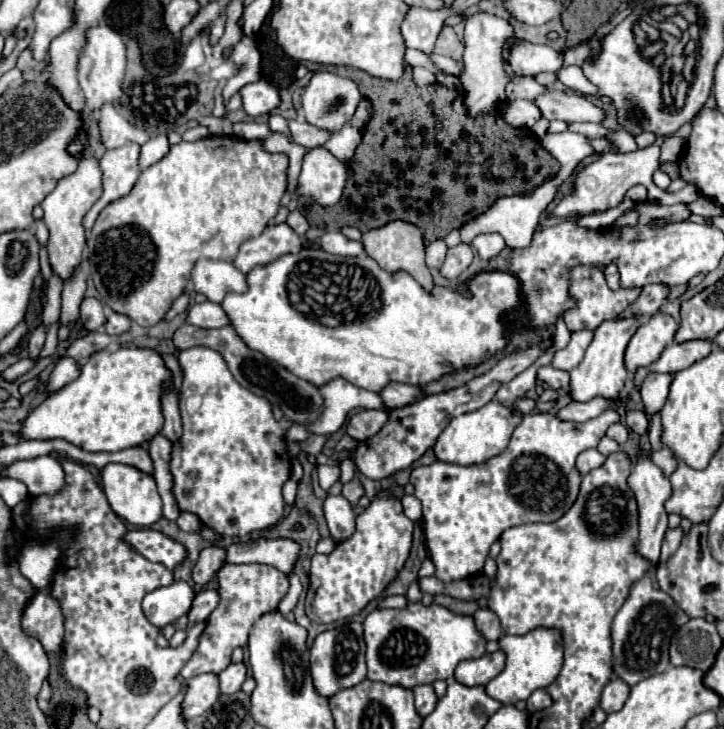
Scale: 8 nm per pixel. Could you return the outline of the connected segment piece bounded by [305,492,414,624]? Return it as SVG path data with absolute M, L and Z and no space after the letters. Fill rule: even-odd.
M382 492L368 508L364 514L356 516L356 532L344 540L338 542L334 552L330 554L314 554L310 560L310 586L308 586L305 612L311 621L320 622L320 624L332 624L336 620L352 618L360 614L368 602L378 598L382 590L396 580L398 572L402 570L410 548L412 548L412 530L414 522L406 518L400 500L394 500L388 492Z

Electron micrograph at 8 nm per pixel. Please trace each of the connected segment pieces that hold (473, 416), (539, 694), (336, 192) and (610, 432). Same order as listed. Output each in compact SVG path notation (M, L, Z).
M492 400L488 402L488 406L482 406L474 412L466 412L462 416L452 418L452 422L442 430L438 442L434 444L434 456L440 462L450 462L460 466L482 464L488 458L500 454L504 446L508 446L508 440L518 424L520 424L520 418L512 414L512 408L506 408L504 404Z
M534 690L530 694L530 698L526 700L526 710L528 712L536 712L544 706L550 706L552 704L552 698L548 698L548 692L546 690Z
M312 148L304 158L296 184L296 196L314 200L318 206L336 206L344 194L346 164L332 158L326 150Z
M618 422L618 424L612 424L612 426L606 430L606 436L612 438L612 440L616 440L618 444L624 444L626 438L628 438L628 430L626 430L626 426L624 426L622 422Z

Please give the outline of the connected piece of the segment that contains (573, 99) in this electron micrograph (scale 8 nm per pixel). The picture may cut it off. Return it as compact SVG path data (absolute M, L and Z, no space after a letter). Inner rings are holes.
M552 88L532 100L532 104L538 106L542 112L542 118L546 120L564 120L564 122L600 122L602 120L602 108L594 106L582 96L566 94L562 88Z

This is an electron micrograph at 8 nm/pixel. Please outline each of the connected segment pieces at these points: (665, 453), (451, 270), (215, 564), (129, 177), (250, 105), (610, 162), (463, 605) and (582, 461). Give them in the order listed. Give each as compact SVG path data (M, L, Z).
M662 448L662 450L658 450L658 452L654 452L652 454L652 460L656 462L656 466L660 466L662 470L664 470L664 474L672 474L672 470L676 470L676 466L678 466L678 460L676 460L676 456L674 456L674 452L670 450L670 448Z
M462 242L462 244L458 244L458 246L454 246L454 248L448 250L446 260L444 260L442 268L440 268L440 274L444 278L448 278L448 280L458 278L460 274L464 274L468 270L468 266L472 264L472 258L474 258L472 248Z
M210 546L210 548L204 548L200 552L200 558L198 558L198 564L194 566L194 572L192 572L192 578L196 582L196 586L200 588L198 592L206 590L208 582L216 576L216 572L222 568L224 564L224 548L218 548L218 546Z
M128 142L120 148L112 148L112 150L104 152L104 156L100 160L100 166L104 172L104 192L102 192L100 200L90 208L90 212L82 220L82 226L86 230L92 228L96 216L100 214L100 210L104 206L126 196L132 190L132 186L136 184L138 174L140 174L138 156L140 156L140 146L134 142Z
M258 80L254 84L248 84L240 92L242 92L242 106L250 116L270 114L280 104L278 90L266 80Z
M658 136L656 144L644 148L644 150L636 150L636 152L630 152L630 154L612 154L612 152L604 152L598 160L582 166L578 172L576 172L576 178L574 178L574 196L564 196L560 198L560 202L554 206L552 212L548 212L548 216L556 216L556 218L582 218L582 216L588 216L588 214L594 214L594 212L604 212L604 210L610 210L610 208L616 208L628 188L632 188L634 184L644 184L648 190L648 201L658 202L664 205L672 205L678 202L684 202L689 204L697 200L700 196L697 188L694 185L688 185L682 190L674 193L666 192L658 188L652 180L652 174L654 170L658 168L658 156L660 156L660 142L662 142L662 136Z
M439 594L434 597L434 603L441 605L452 612L460 615L473 615L479 608L478 602L466 602L461 600L456 600L450 596Z
M590 448L590 450L584 450L584 452L578 456L576 468L578 468L578 472L584 476L584 474L588 474L590 470L602 466L604 460L606 460L604 454L600 454L596 448Z

